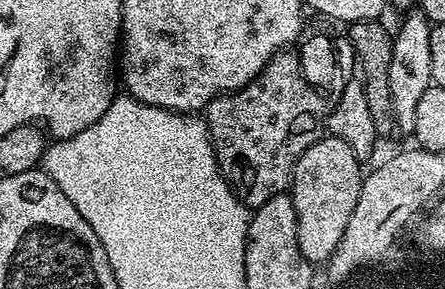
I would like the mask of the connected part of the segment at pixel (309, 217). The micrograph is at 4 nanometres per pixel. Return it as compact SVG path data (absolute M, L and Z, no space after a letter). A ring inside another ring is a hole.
M331 136L319 138L298 160L292 173L290 193L298 216L298 248L313 264L327 263L342 238L358 203L362 181L361 159L350 152L350 144Z

